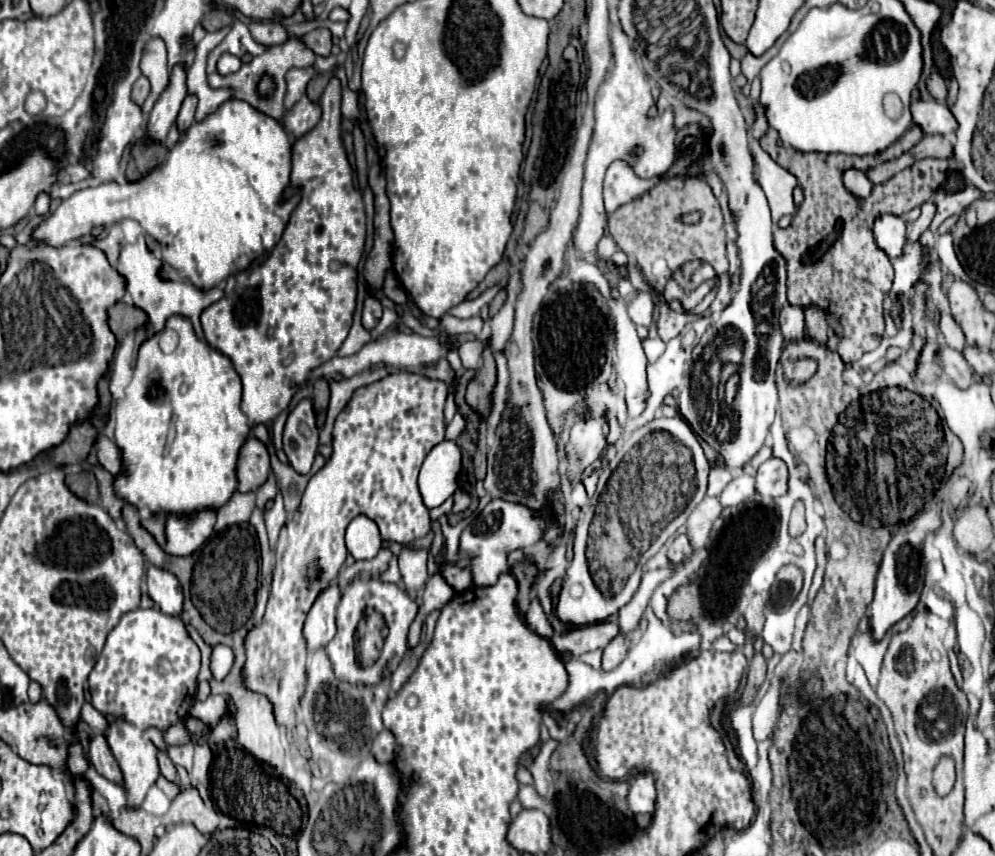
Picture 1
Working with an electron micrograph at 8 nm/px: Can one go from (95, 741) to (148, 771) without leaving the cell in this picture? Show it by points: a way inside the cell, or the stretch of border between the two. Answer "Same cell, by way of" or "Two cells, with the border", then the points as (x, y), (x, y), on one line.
Two cells, with the border (104, 733), (108, 746), (122, 771), (121, 785)

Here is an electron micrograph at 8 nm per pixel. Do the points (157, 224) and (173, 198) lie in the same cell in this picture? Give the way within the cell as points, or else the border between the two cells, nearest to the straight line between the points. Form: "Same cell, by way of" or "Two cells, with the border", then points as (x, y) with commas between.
Same cell, by way of (163, 211)

